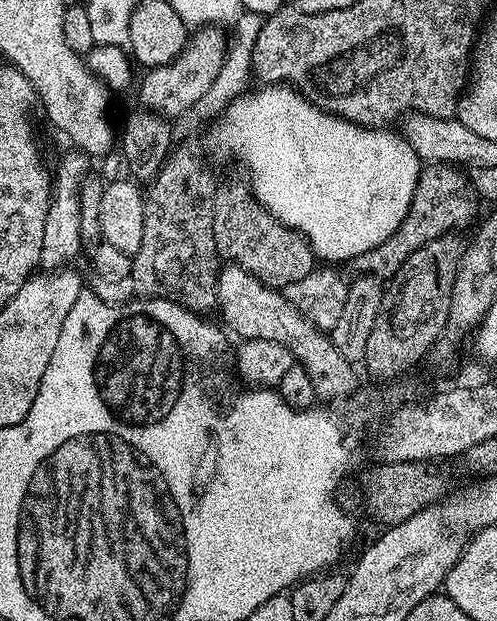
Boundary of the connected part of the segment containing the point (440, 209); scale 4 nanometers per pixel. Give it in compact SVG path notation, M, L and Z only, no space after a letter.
M427 163L418 173L418 185L414 191L412 206L404 222L400 222L396 234L380 242L380 246L357 256L352 261L353 267L358 267L357 271L362 274L379 278L394 277L403 262L428 242L451 235L455 230L462 230L458 228L468 227L470 223L473 225L479 219L478 204L480 205L480 197L474 191L465 171L452 164Z

